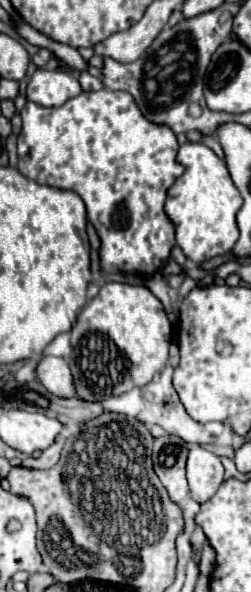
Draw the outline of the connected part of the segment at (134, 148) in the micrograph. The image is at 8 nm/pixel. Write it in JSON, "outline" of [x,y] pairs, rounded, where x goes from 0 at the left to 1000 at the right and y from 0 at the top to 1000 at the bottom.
{"outline":[[[498,154],[323,157],[211,184],[108,171],[76,194],[92,201],[92,218],[68,231],[76,292],[163,313],[299,323],[331,336],[347,367],[402,404],[402,461],[538,461],[570,468],[625,461],[697,414],[697,383],[649,356],[665,319],[729,292],[729,282],[697,272],[713,252],[697,225],[673,215],[594,208]]]}

